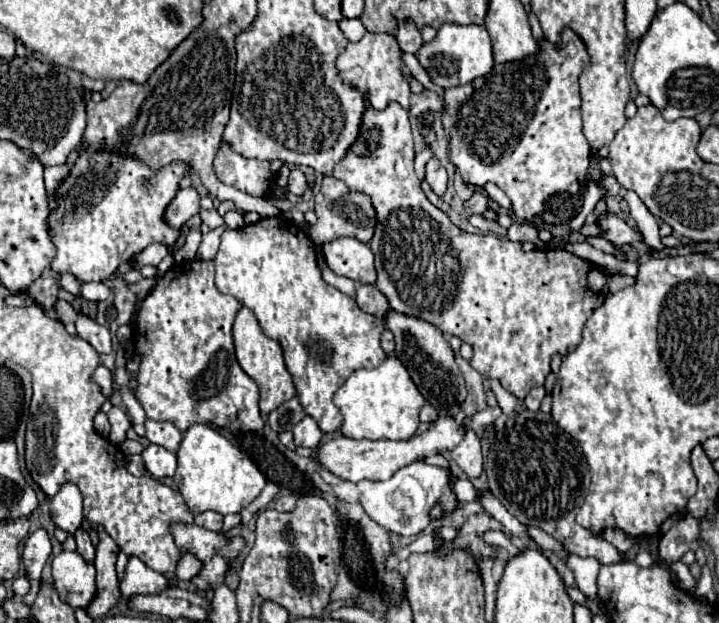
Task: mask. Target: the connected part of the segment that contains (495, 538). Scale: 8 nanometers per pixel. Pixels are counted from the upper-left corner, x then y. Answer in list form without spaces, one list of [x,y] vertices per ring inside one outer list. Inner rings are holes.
[[[489,530],[482,535],[485,542],[492,545],[499,545],[509,551],[510,556],[515,556],[520,550],[514,546],[500,531]]]

